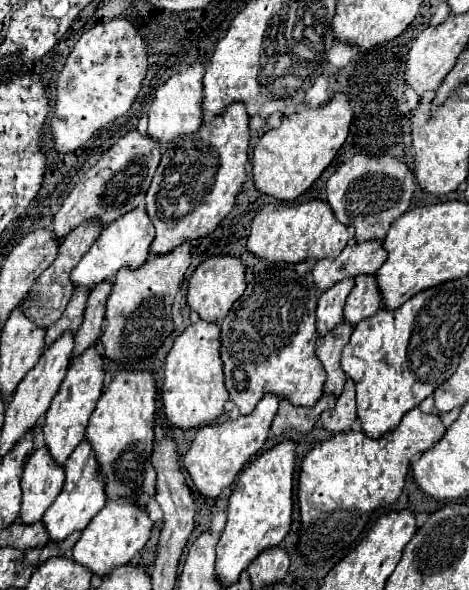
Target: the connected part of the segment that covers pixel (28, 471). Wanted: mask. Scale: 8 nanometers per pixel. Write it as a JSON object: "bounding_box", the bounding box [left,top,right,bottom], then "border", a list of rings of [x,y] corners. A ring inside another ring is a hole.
{"bounding_box":[20,447,64,525],"border":[[[46,447],[30,453],[22,475],[22,509],[20,521],[32,525],[42,519],[64,485],[64,469],[52,461]]]}

